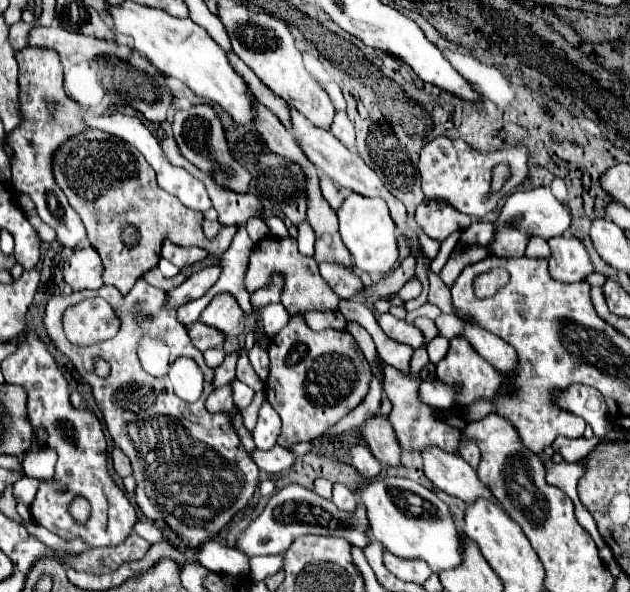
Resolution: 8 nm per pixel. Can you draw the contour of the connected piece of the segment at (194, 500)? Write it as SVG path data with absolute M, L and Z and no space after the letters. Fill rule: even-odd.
M142 277L134 283L134 287L130 289L128 295L118 293L116 287L112 285L102 285L98 291L82 291L82 293L72 293L72 295L58 295L52 297L44 309L44 327L48 333L50 343L54 343L54 347L68 357L68 361L74 365L74 369L82 375L82 379L92 387L92 395L96 399L98 409L102 411L102 419L106 423L106 429L110 433L110 437L114 439L114 443L124 451L124 455L130 459L132 463L132 475L136 479L136 505L140 507L140 511L150 519L150 521L164 521L166 525L172 527L172 531L190 547L196 549L200 543L204 543L206 539L218 535L218 531L222 527L228 525L228 521L234 517L234 513L238 513L242 507L246 507L246 503L250 501L250 497L254 495L254 491L258 489L258 467L256 463L248 457L248 453L244 451L238 435L232 429L232 423L228 419L226 413L212 413L210 417L206 417L204 413L194 415L190 413L190 407L186 401L178 399L172 391L170 381L164 379L156 379L152 375L148 375L140 361L138 361L138 339L140 335L150 335L150 337L162 337L172 351L172 357L194 357L194 361L204 369L204 357L202 353L192 347L192 341L188 339L188 333L184 329L184 325L180 325L176 321L176 311L174 309L166 309L166 295L164 291L148 285ZM82 297L102 297L108 303L112 303L114 309L118 309L118 315L122 319L120 331L116 337L106 339L104 343L96 343L96 345L88 345L88 347L78 347L72 345L66 335L62 333L62 315L68 307L76 305L82 301ZM94 359L106 359L110 363L110 375L108 377L98 377L94 373Z

